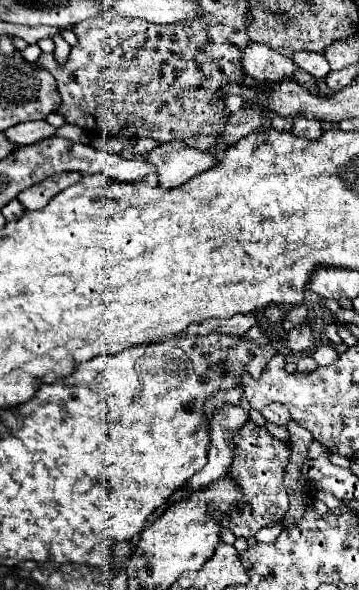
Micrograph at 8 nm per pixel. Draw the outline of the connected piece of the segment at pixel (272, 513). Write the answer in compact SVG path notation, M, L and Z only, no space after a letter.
M251 421L235 435L235 461L229 475L239 481L243 487L243 501L239 501L237 511L227 517L227 527L237 537L253 537L259 529L271 527L285 517L289 511L289 497L283 489L283 473L289 463L291 447L267 433L265 427L257 427Z

